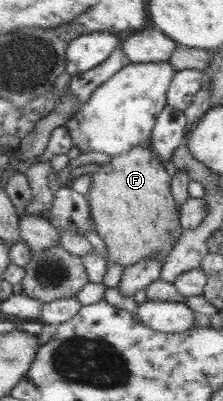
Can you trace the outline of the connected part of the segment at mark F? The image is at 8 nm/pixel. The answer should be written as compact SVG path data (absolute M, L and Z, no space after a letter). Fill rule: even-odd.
M153 144L138 146L126 155L111 157L111 161L102 163L101 170L93 174L94 187L88 195L97 233L107 244L110 257L126 268L153 257L162 257L164 264L186 230L178 213L173 176L160 161L159 154L154 153L153 147Z

